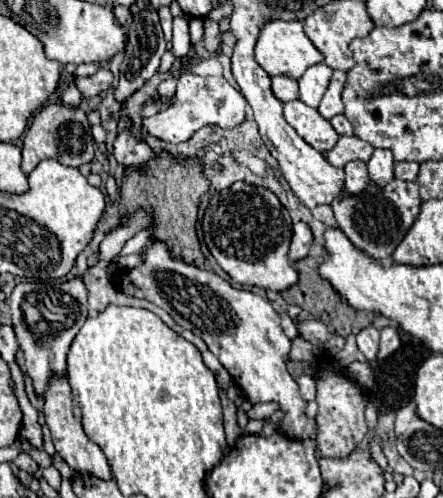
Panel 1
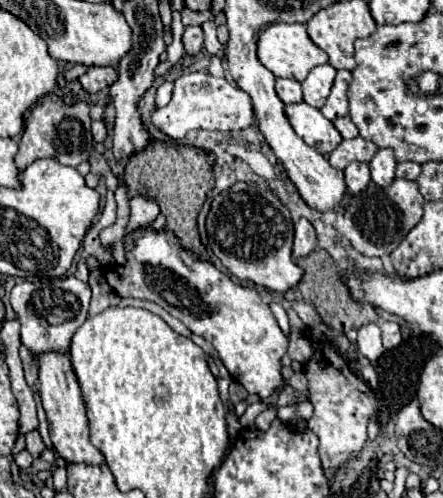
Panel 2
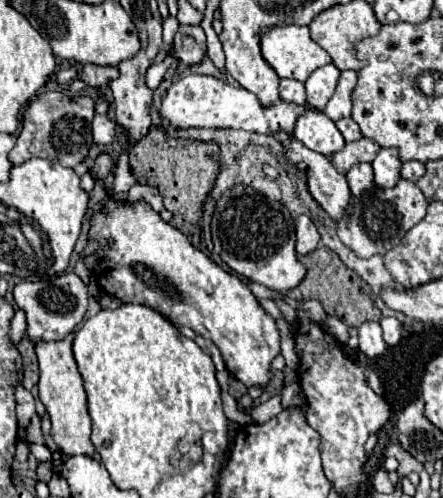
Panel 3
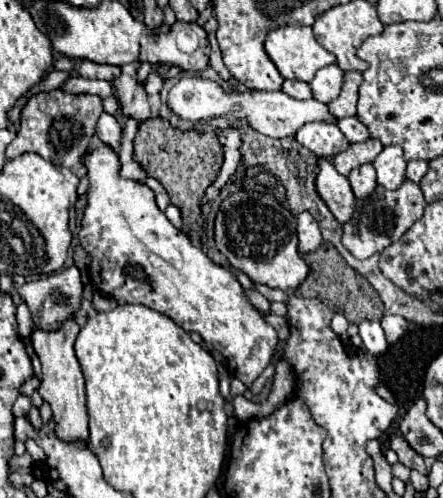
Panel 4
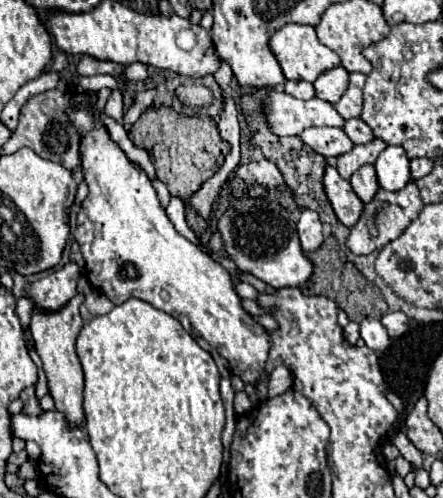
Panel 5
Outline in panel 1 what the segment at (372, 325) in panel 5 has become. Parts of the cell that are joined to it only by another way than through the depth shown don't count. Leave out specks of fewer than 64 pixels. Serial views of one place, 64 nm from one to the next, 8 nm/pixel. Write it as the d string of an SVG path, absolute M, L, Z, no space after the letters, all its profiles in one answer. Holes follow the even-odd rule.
M364 328L360 330L360 334L356 336L356 342L358 342L358 348L360 352L368 358L368 360L374 360L376 358L376 352L378 352L378 342L380 342L380 332L376 328Z

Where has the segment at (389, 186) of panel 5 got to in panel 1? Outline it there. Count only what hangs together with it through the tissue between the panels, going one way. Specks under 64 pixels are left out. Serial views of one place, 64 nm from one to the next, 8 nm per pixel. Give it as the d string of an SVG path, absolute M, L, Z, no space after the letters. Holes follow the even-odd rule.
M374 150L372 158L368 160L368 176L372 182L376 182L378 186L388 184L394 174L392 174L392 152L390 150Z

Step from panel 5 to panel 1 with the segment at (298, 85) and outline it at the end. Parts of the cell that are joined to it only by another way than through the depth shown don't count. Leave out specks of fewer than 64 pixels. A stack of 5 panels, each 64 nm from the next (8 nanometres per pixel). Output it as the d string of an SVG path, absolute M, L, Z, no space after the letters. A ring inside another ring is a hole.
M274 76L272 92L280 102L290 102L290 100L298 98L298 84L288 76Z

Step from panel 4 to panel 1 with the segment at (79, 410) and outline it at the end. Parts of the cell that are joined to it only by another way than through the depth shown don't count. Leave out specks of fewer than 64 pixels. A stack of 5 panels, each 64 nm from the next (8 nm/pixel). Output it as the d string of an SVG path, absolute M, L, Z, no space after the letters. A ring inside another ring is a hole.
M64 376L64 378L52 380L48 390L46 390L46 396L44 396L44 414L46 414L46 424L48 424L50 432L52 432L52 440L54 440L58 456L70 468L74 468L76 472L100 476L100 480L112 480L112 470L108 466L108 460L106 460L104 452L102 452L102 448L86 438L78 418L72 412L72 408L74 408L72 402L74 402L74 396L72 396L72 390L68 386L68 378Z

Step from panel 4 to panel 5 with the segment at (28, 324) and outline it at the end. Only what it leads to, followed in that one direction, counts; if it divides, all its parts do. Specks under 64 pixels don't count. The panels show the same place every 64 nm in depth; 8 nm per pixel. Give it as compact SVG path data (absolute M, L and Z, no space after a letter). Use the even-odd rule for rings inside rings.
M20 298L18 300L18 308L16 308L16 314L18 314L18 318L20 318L20 324L22 324L22 328L26 330L28 328L28 324L30 324L30 318L32 318L32 302L28 300L28 298Z

